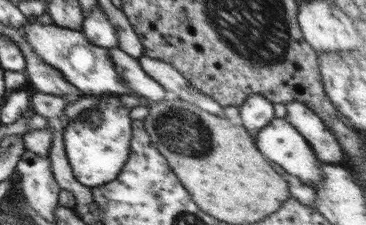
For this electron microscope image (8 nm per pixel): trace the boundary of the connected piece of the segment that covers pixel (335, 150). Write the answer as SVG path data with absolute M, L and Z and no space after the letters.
M300 101L287 102L285 105L285 120L288 120L306 138L322 163L337 164L346 159L335 134L324 125L310 107Z

